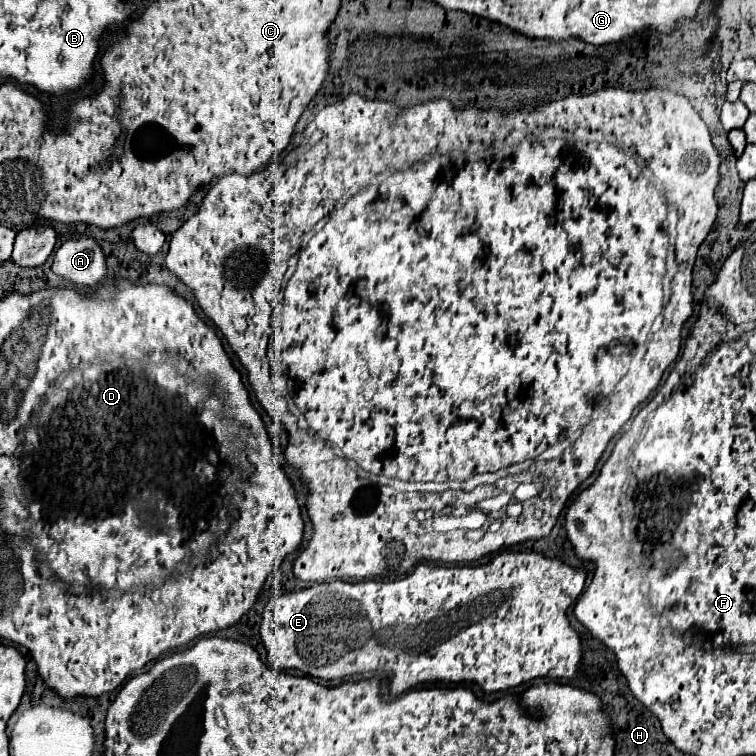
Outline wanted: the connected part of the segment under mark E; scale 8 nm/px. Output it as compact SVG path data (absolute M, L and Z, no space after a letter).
M503 551L479 565L433 567L419 563L411 575L397 581L331 581L273 597L263 609L259 633L273 669L299 669L323 681L383 671L389 677L391 697L419 683L435 681L475 683L483 693L499 693L537 677L577 677L583 649L579 633L567 621L567 609L583 591L585 579L585 569L563 565L541 553Z

